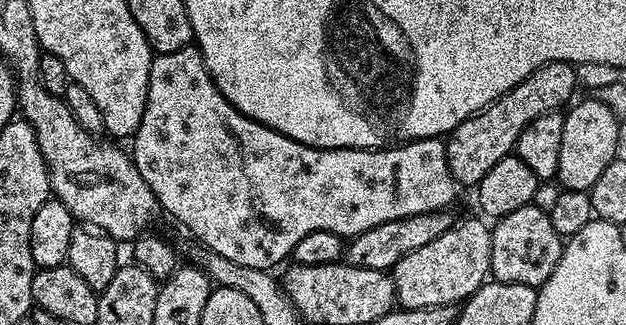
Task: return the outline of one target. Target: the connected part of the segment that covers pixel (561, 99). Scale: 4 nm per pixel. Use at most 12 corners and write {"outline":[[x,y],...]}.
{"outline":[[549,61],[445,138],[459,186],[515,152],[522,129],[571,104],[575,66]]}

